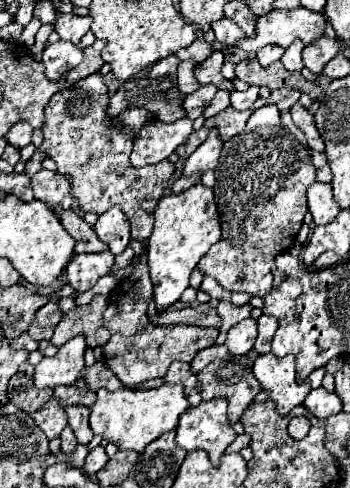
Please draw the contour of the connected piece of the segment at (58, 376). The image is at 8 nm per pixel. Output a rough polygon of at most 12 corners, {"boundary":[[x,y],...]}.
{"boundary":[[84,336],[36,366],[36,388],[74,384],[84,368]]}

